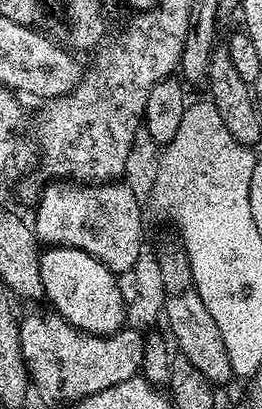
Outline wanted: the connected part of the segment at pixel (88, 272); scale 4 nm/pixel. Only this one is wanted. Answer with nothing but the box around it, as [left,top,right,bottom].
[41,247,127,336]

